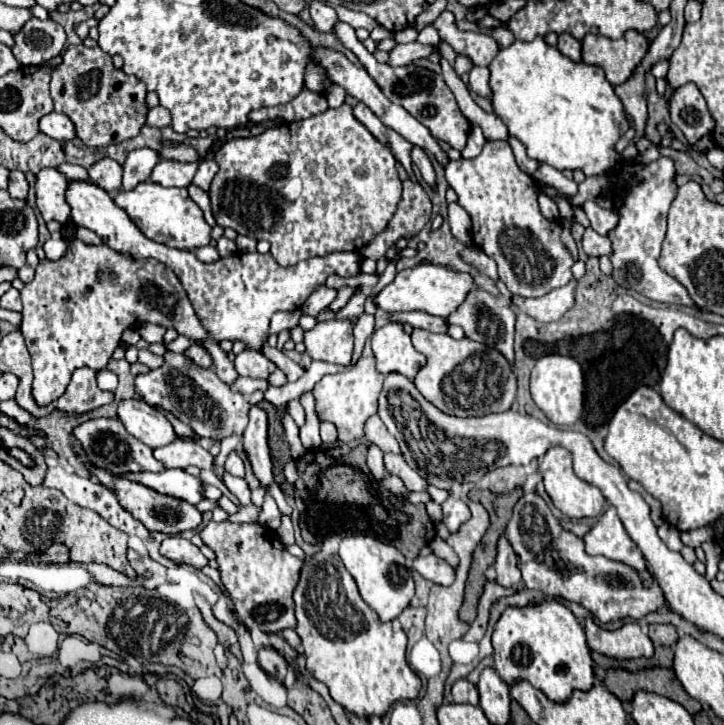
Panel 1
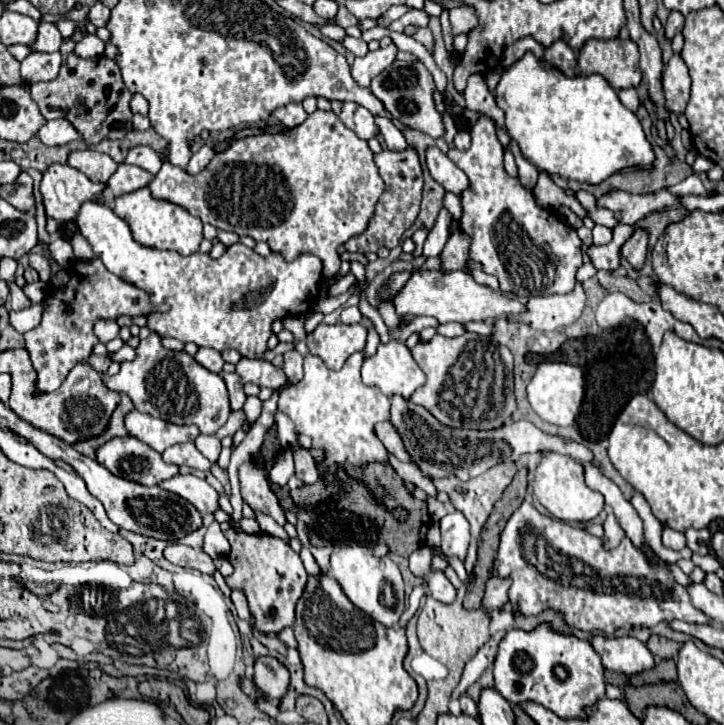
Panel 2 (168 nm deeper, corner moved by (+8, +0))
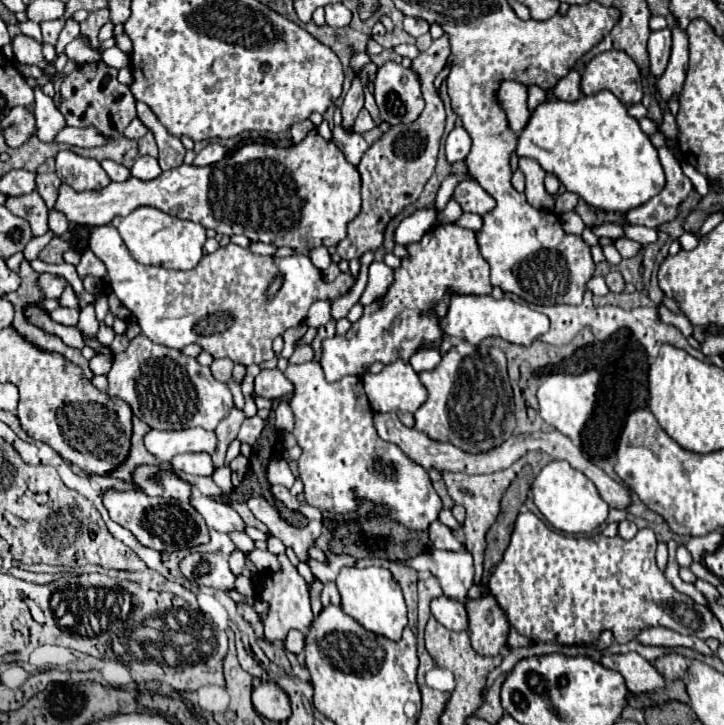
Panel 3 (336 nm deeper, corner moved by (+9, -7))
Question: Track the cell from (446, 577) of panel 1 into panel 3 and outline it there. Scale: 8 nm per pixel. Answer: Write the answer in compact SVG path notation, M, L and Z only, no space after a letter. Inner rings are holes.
M438 596L432 600L430 604L432 608L432 616L446 628L454 630L454 632L462 632L468 630L468 620L466 620L466 610L464 604L450 598L450 596Z

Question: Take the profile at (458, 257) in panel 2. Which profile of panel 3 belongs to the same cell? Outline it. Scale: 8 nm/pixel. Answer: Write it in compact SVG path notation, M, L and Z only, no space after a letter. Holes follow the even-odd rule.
M442 224L432 228L420 242L406 246L410 260L402 260L402 266L394 270L394 284L388 294L364 308L364 316L352 324L344 336L326 338L322 342L322 368L328 382L336 382L348 374L362 376L366 364L382 362L390 364L396 358L410 360L414 350L424 340L440 342L442 330L438 328L438 316L446 312L446 288L458 294L490 294L490 272L482 258L472 230L456 224ZM438 306L436 316L426 316L426 308Z

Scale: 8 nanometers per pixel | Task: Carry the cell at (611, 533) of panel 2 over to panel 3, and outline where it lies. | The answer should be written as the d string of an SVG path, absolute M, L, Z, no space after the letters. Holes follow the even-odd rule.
M628 520L619 522L618 535L624 540L632 539L638 532L637 526Z

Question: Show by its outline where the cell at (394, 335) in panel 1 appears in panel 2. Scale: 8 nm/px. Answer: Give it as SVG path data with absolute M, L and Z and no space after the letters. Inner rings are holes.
M399 341L379 345L377 353L365 359L361 375L365 385L377 387L387 397L401 395L409 399L425 383L425 373L417 367L411 351Z

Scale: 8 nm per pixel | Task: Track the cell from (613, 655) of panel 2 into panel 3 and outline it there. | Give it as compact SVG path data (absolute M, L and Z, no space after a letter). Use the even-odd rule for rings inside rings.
M638 652L604 654L600 664L604 668L620 672L626 682L626 688L634 694L640 694L640 692L650 694L664 686L664 676L648 660L644 660Z

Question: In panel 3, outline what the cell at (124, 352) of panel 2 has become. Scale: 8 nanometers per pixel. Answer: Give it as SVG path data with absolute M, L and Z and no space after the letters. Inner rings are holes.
M98 354L90 360L90 368L94 374L108 374L112 368L112 362L114 362L112 354Z

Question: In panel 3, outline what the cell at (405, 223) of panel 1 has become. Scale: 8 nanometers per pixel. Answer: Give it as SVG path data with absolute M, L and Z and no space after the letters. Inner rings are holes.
M442 34L438 40L432 42L432 46L426 52L420 52L420 56L412 60L412 70L420 76L422 94L426 100L422 116L414 124L392 126L388 132L380 136L380 140L374 146L370 146L370 150L362 156L358 164L358 172L362 176L362 212L348 224L348 236L336 246L336 252L348 262L352 258L360 258L368 250L378 250L384 244L384 230L388 222L420 198L428 178L434 174L446 114L432 82L436 74L444 68L448 56L450 38L448 34Z

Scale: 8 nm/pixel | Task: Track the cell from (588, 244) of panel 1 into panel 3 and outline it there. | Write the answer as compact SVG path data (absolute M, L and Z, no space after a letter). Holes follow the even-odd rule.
M610 270L604 278L606 278L606 284L612 292L622 292L624 290L624 278L618 270Z

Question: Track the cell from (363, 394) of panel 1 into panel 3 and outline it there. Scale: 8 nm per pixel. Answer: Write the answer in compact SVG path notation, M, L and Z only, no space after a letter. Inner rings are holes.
M304 362L298 366L286 368L286 378L294 384L294 394L290 398L290 408L296 418L294 436L302 446L302 456L298 458L300 478L304 482L304 496L306 502L320 508L330 510L336 514L354 512L360 500L372 500L376 504L388 504L392 510L392 518L406 528L412 530L426 530L432 520L438 518L442 502L432 488L428 472L414 464L398 446L384 442L374 426L374 410L370 408L362 380L358 376L346 376L334 384L328 384L322 372L320 362Z

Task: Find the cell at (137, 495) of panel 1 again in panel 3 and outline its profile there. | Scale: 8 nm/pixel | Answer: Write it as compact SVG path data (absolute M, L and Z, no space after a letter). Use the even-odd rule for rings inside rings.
M104 490L102 502L110 512L110 518L120 526L128 528L142 546L154 548L158 552L174 552L206 544L210 540L206 522L188 504L174 498L152 498L144 492L124 492L124 490Z

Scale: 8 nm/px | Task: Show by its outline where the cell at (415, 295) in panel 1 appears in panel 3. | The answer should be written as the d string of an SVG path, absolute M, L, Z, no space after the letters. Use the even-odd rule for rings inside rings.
M448 292L448 294L450 294L450 304L446 316L440 318L440 328L448 336L460 336L470 344L478 344L488 336L498 336L508 342L528 346L532 340L542 336L550 326L548 316L530 310L528 306L522 306L510 298L494 300L492 296L474 296L474 294L456 294L456 292Z

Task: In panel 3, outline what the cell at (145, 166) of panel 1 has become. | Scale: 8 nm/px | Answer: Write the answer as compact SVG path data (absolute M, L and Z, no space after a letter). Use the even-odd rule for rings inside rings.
M140 156L134 166L132 166L132 176L134 178L140 178L140 180L154 180L160 176L160 166L158 166L158 160L152 158L152 156Z

